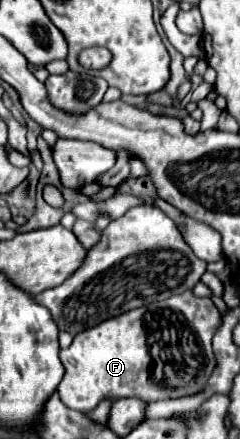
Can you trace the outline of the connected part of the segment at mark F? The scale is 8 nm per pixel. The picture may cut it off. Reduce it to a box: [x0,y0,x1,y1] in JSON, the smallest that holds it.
[57,291,221,413]

